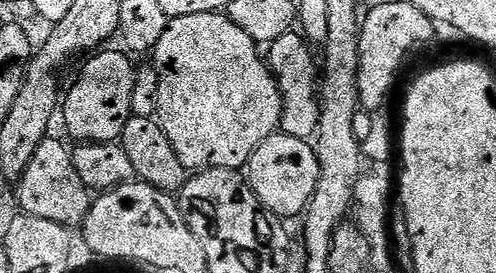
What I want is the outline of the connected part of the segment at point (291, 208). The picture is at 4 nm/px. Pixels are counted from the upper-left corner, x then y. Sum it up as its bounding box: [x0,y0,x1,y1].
[245,134,319,218]

